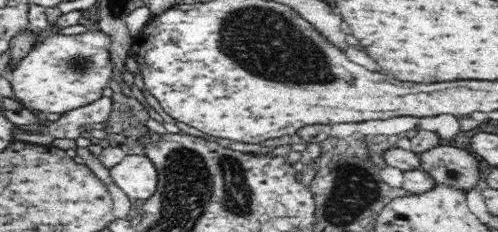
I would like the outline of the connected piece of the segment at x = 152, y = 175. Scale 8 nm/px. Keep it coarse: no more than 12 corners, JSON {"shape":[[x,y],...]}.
{"shape":[[145,154],[125,155],[109,169],[129,198],[148,199],[158,172]]}

